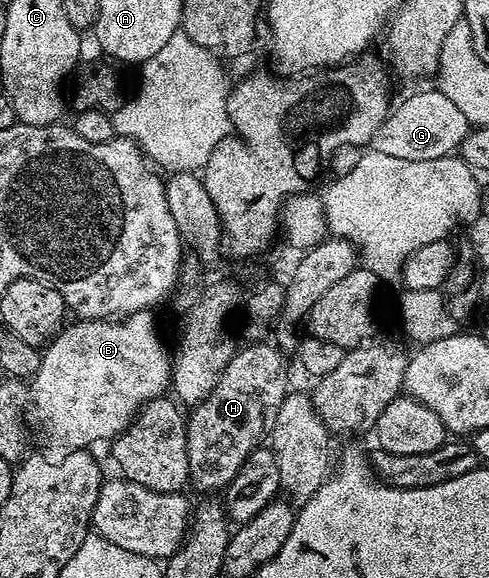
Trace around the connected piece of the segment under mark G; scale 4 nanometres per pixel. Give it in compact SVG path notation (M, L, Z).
M431 88L406 97L399 105L397 103L373 134L368 146L370 150L398 160L436 160L453 155L469 131L470 123L464 112L448 96L444 96L441 90Z

